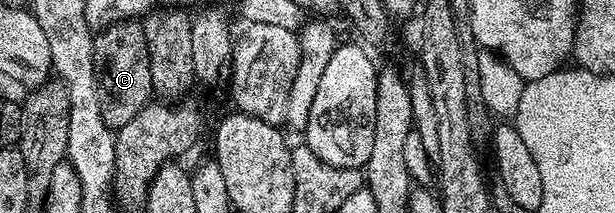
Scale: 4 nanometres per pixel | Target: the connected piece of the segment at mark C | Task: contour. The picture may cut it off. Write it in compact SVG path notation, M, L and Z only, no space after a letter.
M122 20L103 29L94 40L94 70L98 78L98 102L102 106L102 118L118 129L126 126L138 110L153 99L150 78L150 54L146 46L144 29L136 20Z

